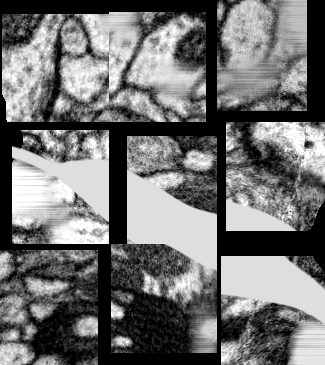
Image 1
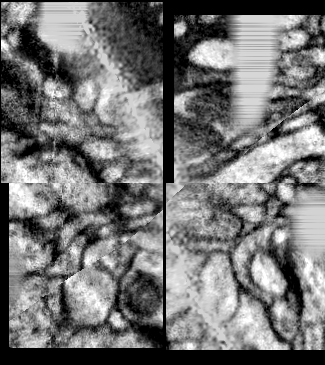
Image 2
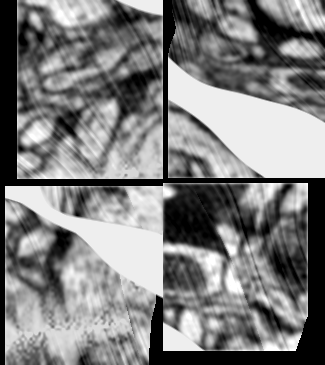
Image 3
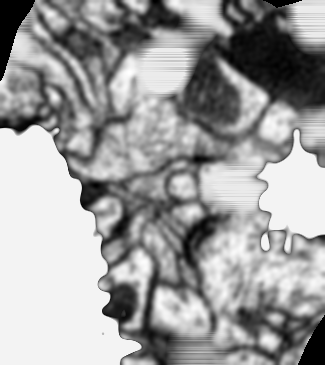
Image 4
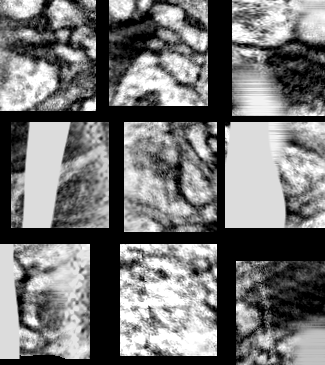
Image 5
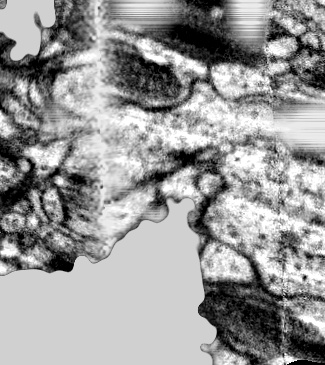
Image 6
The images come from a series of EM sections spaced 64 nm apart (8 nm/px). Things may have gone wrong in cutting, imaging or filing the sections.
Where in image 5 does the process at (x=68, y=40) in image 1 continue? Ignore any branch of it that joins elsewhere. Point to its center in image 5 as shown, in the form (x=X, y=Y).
(x=186, y=68)

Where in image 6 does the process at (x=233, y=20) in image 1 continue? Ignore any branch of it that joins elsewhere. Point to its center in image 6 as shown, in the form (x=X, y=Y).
(x=221, y=265)

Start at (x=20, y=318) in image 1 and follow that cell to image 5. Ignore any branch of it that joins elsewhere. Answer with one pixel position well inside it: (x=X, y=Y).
(x=86, y=39)

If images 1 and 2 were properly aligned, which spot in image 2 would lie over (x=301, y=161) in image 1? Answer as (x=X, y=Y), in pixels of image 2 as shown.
(x=54, y=162)

